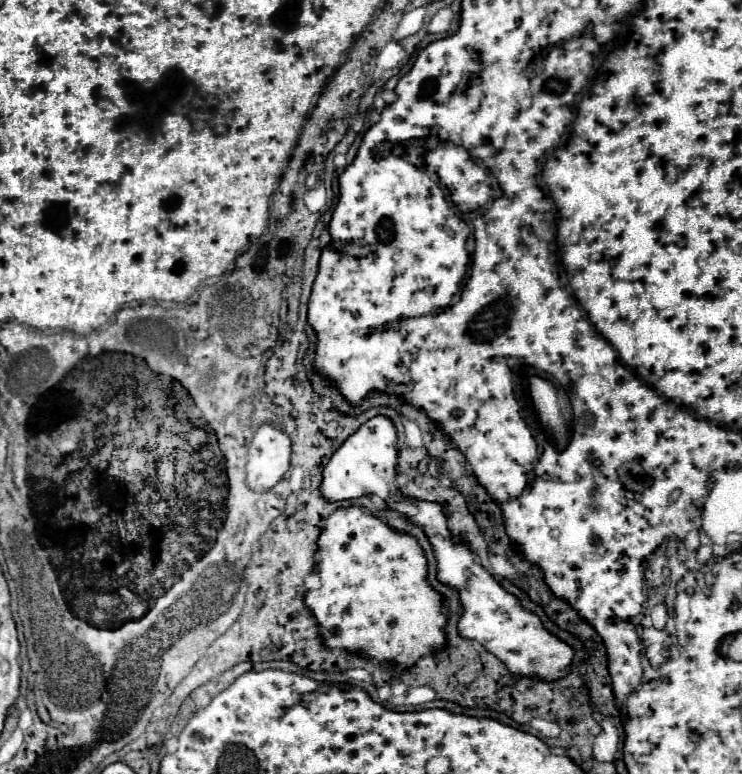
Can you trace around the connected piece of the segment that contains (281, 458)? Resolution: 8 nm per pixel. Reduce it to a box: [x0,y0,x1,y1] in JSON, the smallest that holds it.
[247,423,291,491]

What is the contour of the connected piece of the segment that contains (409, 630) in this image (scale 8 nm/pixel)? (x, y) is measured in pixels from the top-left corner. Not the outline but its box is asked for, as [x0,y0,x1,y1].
[303,505,447,671]

